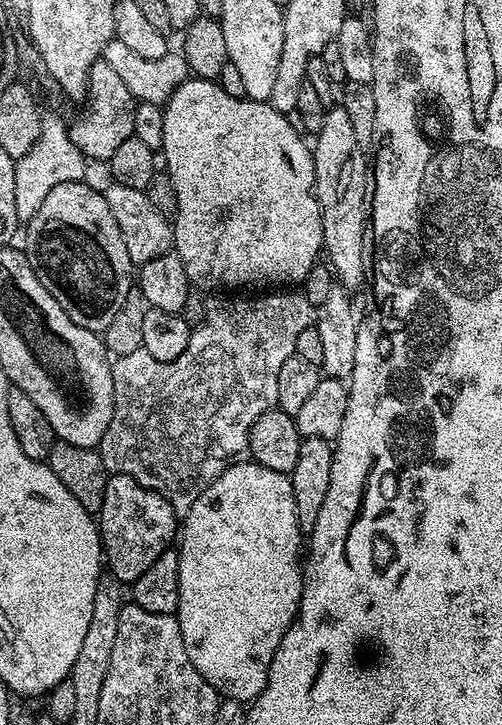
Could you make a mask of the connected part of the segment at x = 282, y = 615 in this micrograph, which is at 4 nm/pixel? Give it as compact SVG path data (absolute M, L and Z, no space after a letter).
M232 462L227 465L228 469L225 470L221 476L216 476L200 493L196 496L196 501L192 504L192 509L188 512L188 517L183 517L182 520L182 531L178 536L178 551L180 554L180 561L178 562L178 606L174 613L176 621L180 623L180 633L182 634L182 642L186 646L186 654L190 654L190 662L194 662L194 670L198 670L198 674L202 674L202 678L210 686L214 686L214 690L225 700L238 700L241 702L252 702L255 701L257 696L262 694L262 690L266 686L268 681L268 667L270 662L274 658L278 646L282 642L282 638L286 634L286 630L291 624L296 621L296 617L300 611L300 595L304 589L304 573L302 571L302 544L300 548L300 539L302 539L302 533L298 526L298 518L296 517L296 511L294 510L294 490L292 489L292 477L289 473L279 472L278 470L270 470L266 466L257 464L255 462L247 462L248 464L236 464L240 462Z

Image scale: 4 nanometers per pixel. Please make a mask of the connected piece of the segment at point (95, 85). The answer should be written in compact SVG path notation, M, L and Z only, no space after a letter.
M103 58L96 60L88 72L88 93L86 95L88 113L78 117L74 122L71 121L68 130L74 146L89 161L107 162L114 154L114 150L118 150L118 146L122 146L126 138L133 136L137 103L130 94L130 90L122 82L122 78L118 78L118 73Z

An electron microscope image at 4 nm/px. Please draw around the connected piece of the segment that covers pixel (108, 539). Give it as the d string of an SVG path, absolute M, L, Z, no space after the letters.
M121 472L109 475L105 486L105 494L102 497L102 506L98 513L98 527L102 541L103 551L106 553L106 568L110 571L111 579L119 580L121 585L131 586L147 570L158 554L162 554L177 539L178 516L172 509L172 504L163 492L156 492L153 488L142 486L134 478L130 478Z

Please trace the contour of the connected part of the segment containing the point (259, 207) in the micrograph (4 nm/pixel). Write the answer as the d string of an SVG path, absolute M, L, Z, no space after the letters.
M189 78L182 86L178 86L178 90L174 90L174 94L168 99L167 104L163 105L164 121L162 122L162 160L166 165L168 177L174 182L174 194L176 195L176 210L174 213L174 223L172 225L172 238L174 241L174 251L178 258L182 258L182 264L186 266L186 274L188 275L189 285L195 286L197 289L204 288L240 288L236 290L244 290L247 284L272 284L268 286L296 286L306 278L306 274L310 274L310 270L318 262L324 247L324 235L322 234L322 214L320 213L320 204L316 200L316 175L314 174L314 162L312 161L312 148L304 145L305 137L294 132L293 127L287 122L285 113L274 110L271 104L262 100L250 100L238 98L230 98L230 94L226 94L220 89L219 83L215 79L203 80L197 78Z

